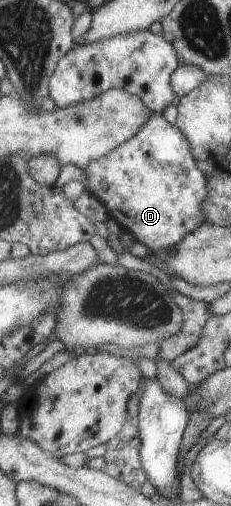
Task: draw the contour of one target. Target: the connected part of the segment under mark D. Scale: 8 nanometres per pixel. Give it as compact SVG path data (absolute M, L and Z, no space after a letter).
M155 112L133 139L84 169L89 182L87 189L105 205L108 217L117 222L121 230L131 232L136 241L158 252L172 248L190 231L205 223L204 201L208 197L209 175L203 173L195 161L192 145L181 128L169 123L162 112Z

